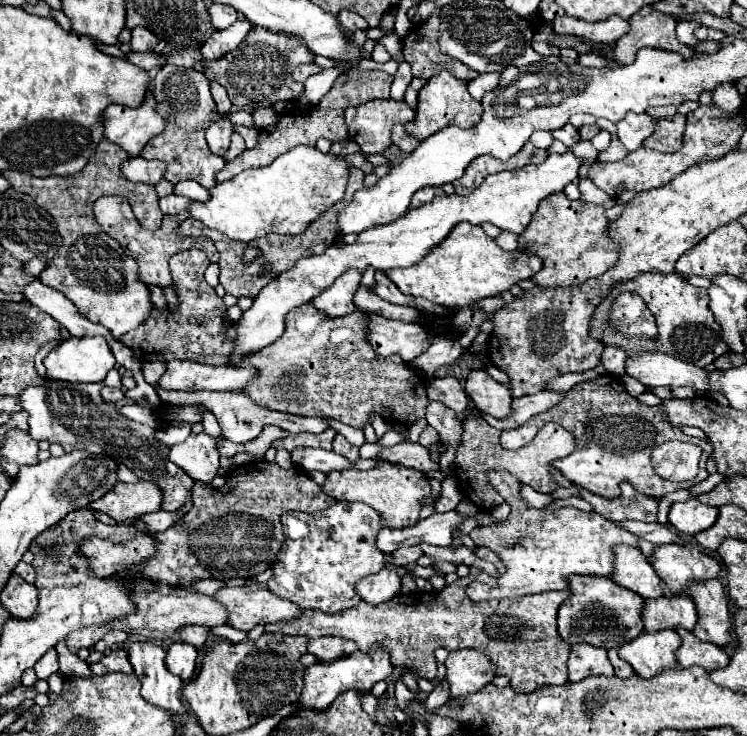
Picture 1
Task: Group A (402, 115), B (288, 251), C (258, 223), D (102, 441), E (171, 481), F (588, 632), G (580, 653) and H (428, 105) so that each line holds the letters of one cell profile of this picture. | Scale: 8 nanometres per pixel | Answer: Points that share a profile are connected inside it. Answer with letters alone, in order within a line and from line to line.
A
B
C
D E
F
G
H

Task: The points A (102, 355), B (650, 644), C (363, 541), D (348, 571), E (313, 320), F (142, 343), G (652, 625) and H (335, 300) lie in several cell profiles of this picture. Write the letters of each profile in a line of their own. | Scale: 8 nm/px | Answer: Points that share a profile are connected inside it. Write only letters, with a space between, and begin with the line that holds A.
A
B
C D
E
F
G
H

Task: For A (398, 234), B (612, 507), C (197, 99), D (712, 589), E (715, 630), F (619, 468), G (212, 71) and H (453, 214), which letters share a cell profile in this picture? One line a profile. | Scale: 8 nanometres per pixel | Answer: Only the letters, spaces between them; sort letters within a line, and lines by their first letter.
A H
B
C
D E
F
G

